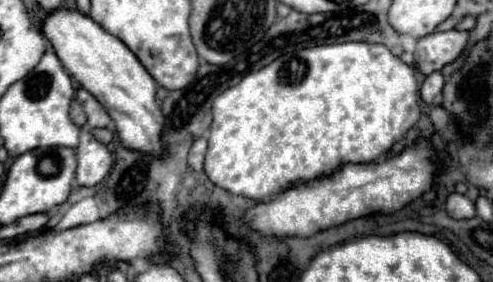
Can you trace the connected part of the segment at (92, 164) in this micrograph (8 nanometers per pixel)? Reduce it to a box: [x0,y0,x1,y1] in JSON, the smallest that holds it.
[75,129,113,187]

